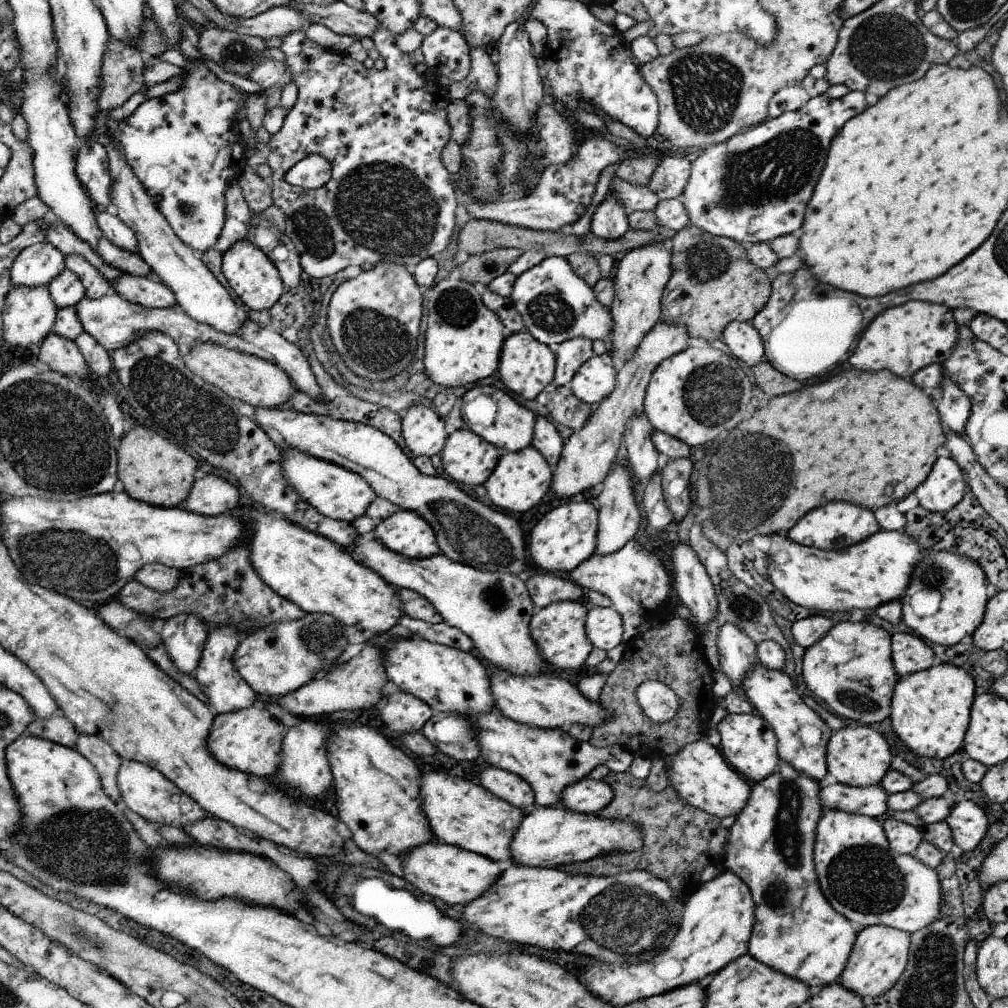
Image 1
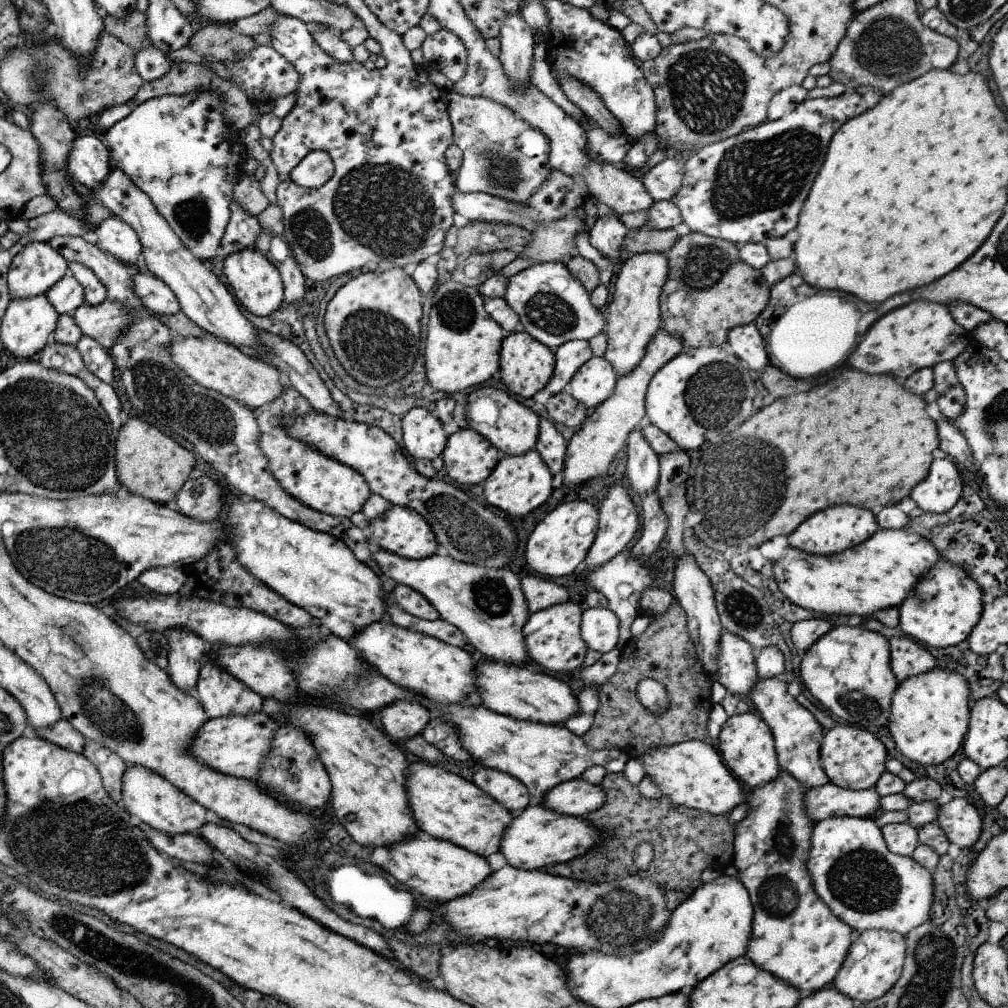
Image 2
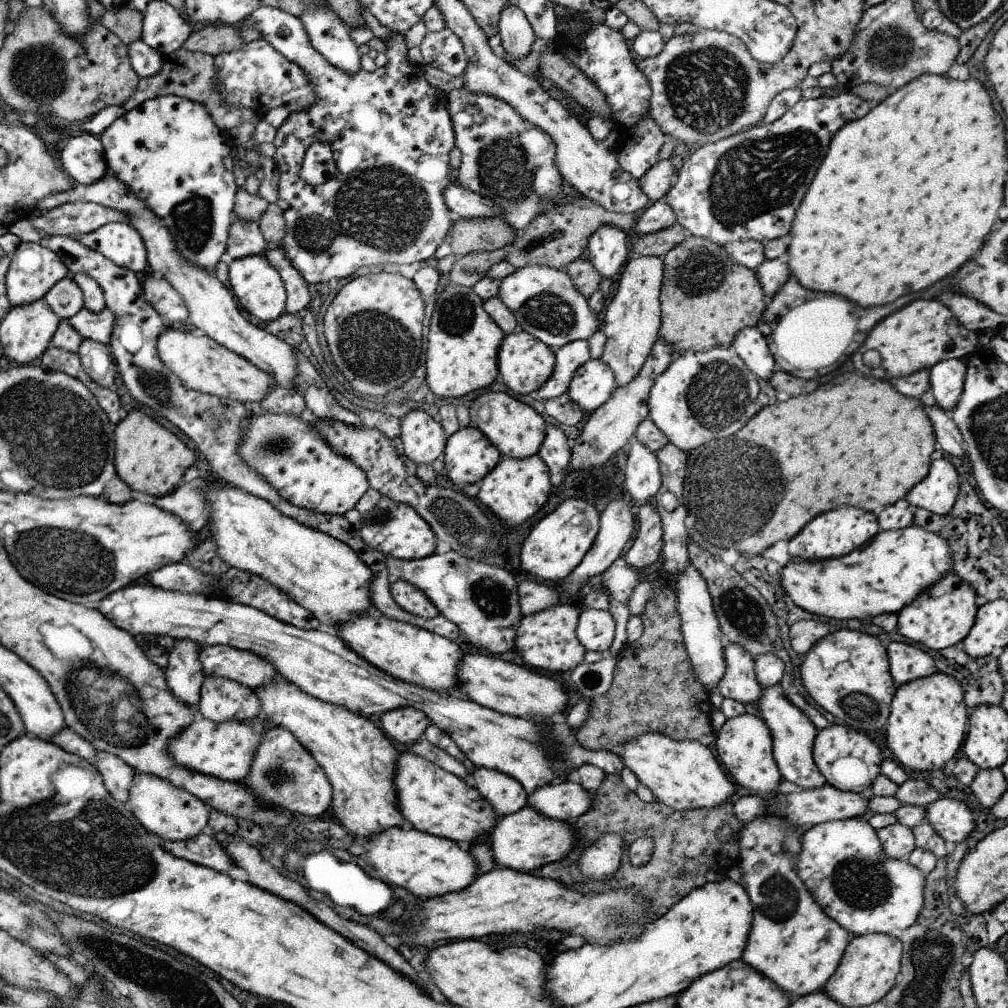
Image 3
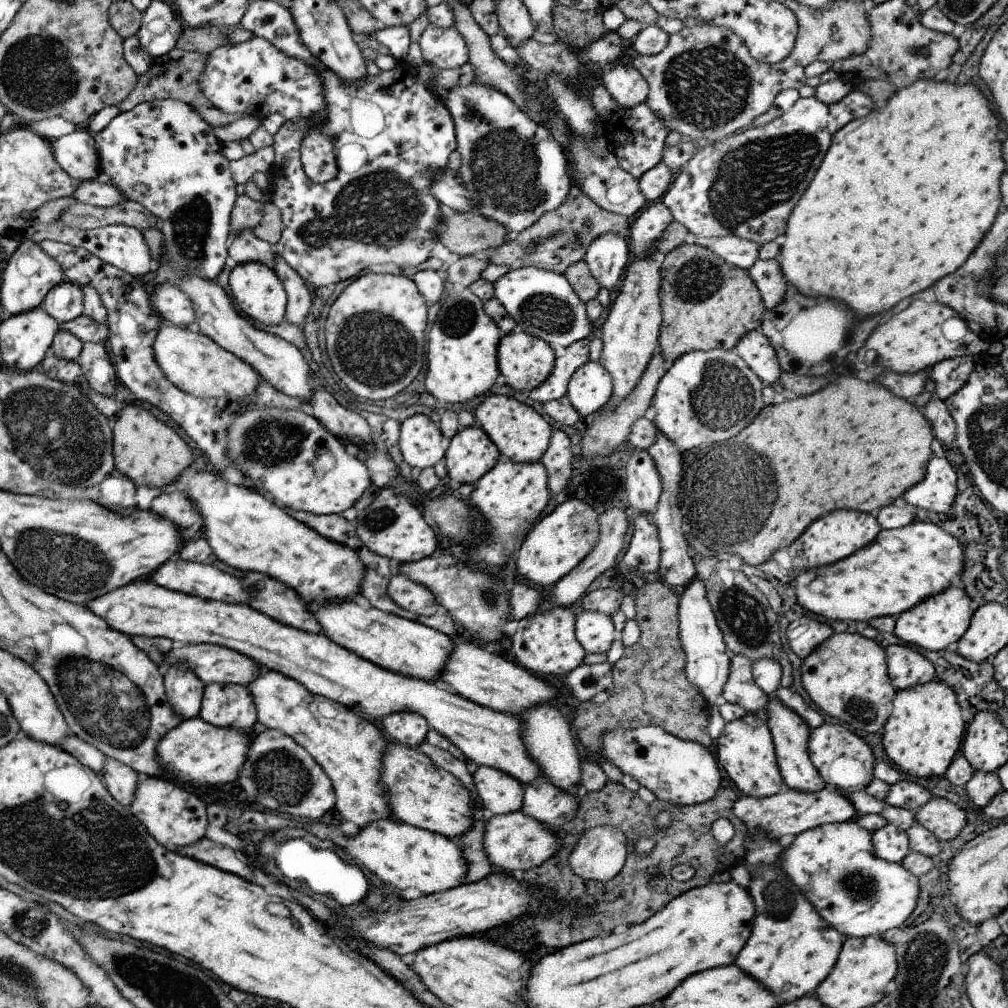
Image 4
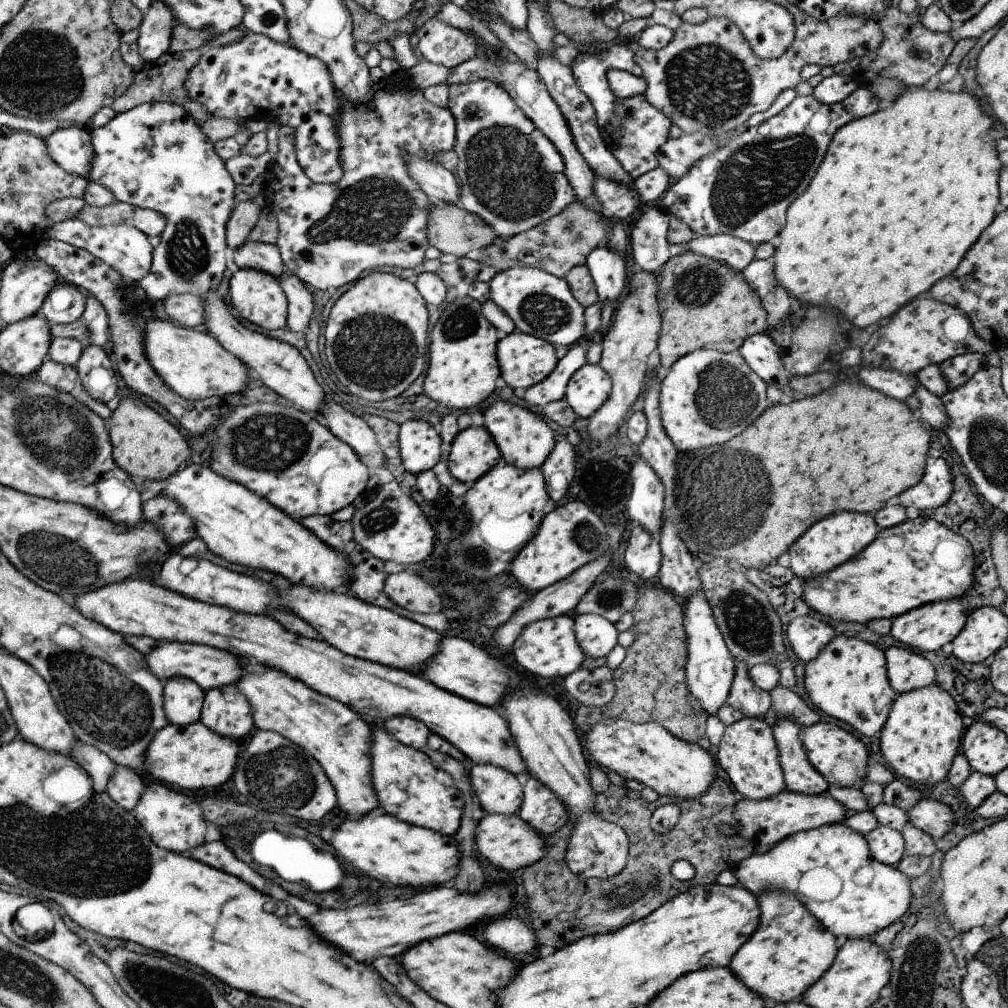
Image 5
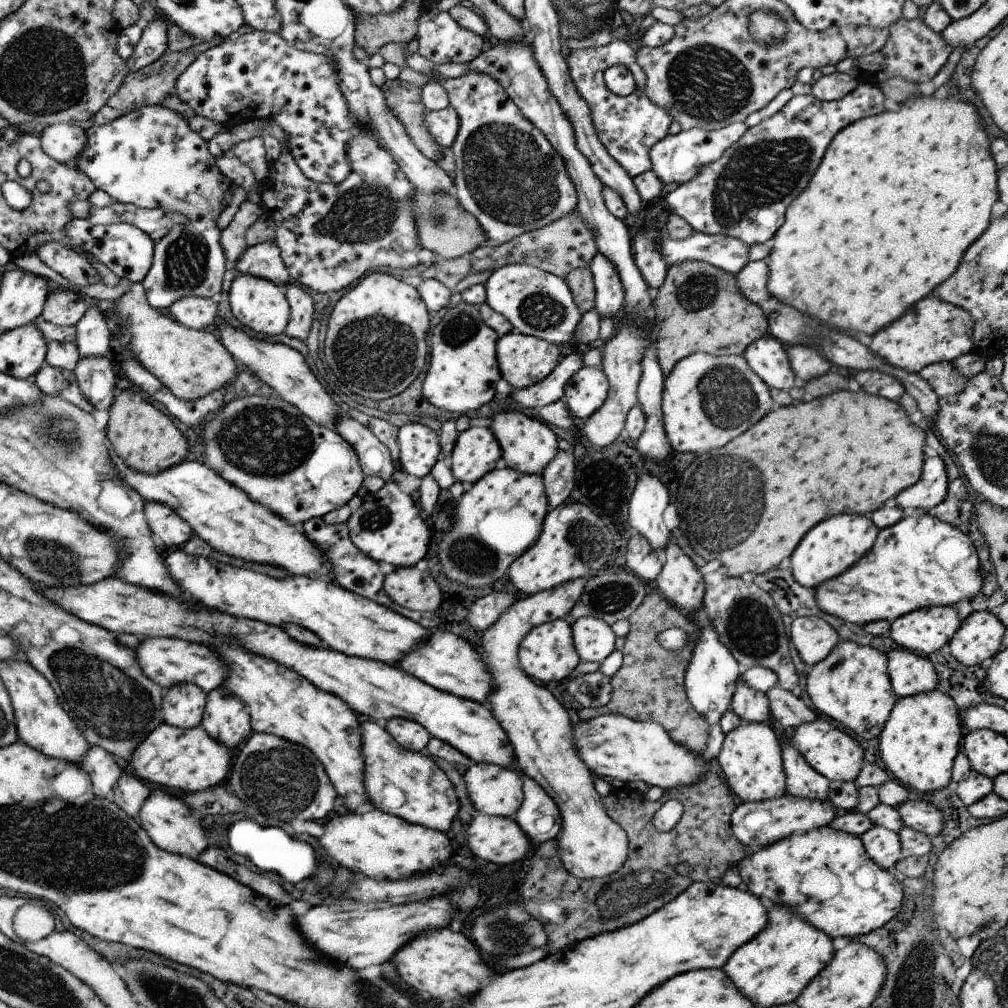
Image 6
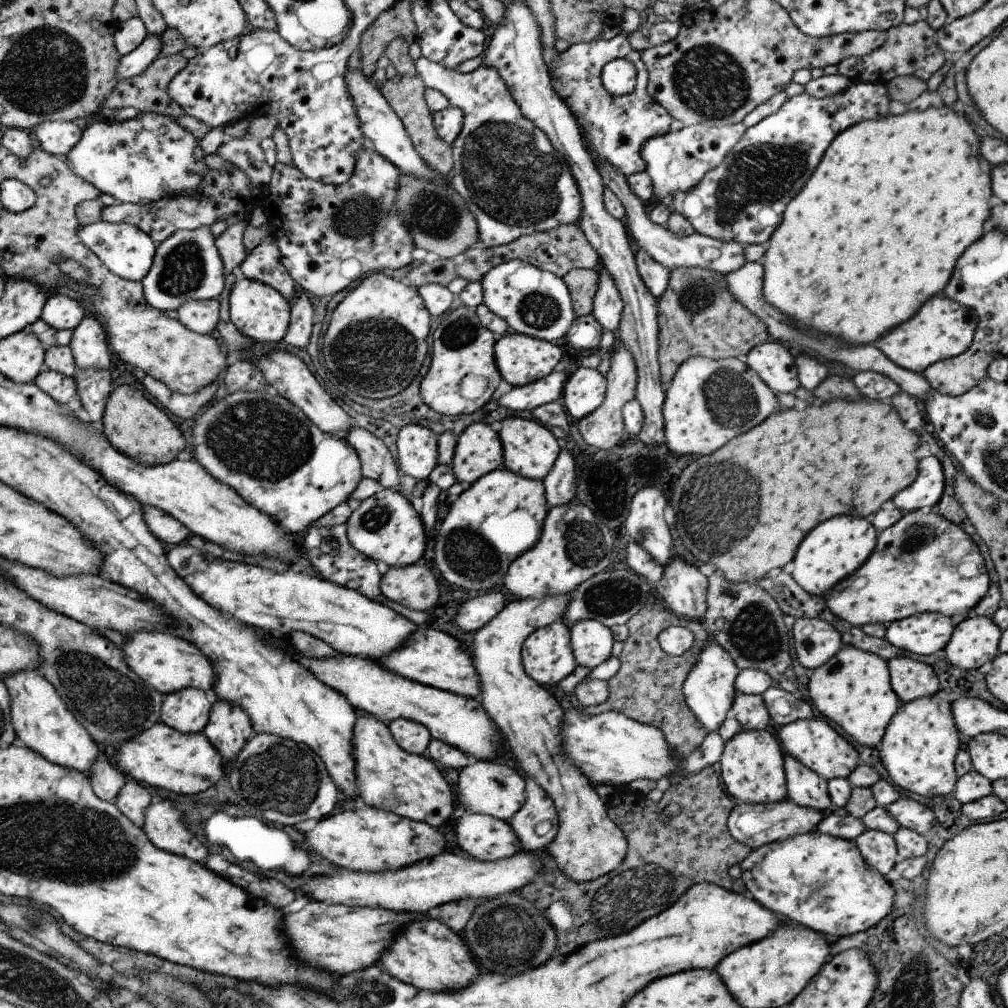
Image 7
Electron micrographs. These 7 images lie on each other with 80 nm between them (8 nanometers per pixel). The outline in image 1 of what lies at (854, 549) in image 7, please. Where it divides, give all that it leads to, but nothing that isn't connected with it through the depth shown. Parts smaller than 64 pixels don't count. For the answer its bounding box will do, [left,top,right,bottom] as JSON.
[787,501,880,551]

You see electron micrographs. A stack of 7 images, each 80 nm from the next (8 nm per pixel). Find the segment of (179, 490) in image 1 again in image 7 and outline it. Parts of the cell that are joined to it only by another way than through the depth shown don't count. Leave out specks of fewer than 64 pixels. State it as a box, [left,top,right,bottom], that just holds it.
[102,385,186,467]

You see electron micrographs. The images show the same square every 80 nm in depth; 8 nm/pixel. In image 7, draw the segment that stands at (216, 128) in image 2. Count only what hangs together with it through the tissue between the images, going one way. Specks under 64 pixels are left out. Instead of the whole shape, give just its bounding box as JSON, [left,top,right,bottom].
[66,113,225,312]

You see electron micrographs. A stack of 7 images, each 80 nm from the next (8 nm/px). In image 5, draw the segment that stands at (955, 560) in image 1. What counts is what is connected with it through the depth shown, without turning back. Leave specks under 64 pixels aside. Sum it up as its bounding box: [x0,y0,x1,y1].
[890,598,968,652]

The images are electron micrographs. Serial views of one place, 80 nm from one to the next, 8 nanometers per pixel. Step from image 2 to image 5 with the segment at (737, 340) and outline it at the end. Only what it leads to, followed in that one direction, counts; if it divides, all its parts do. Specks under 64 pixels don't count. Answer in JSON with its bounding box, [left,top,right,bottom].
[738,333,792,390]

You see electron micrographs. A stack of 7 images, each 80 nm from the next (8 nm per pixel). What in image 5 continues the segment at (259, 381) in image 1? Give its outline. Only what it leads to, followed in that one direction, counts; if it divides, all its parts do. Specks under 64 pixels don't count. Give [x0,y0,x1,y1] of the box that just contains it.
[142,315,247,401]

